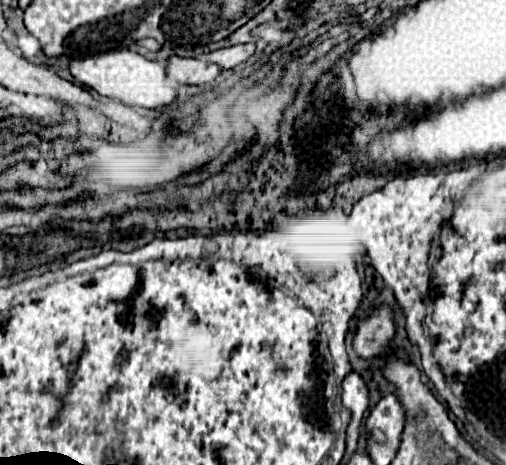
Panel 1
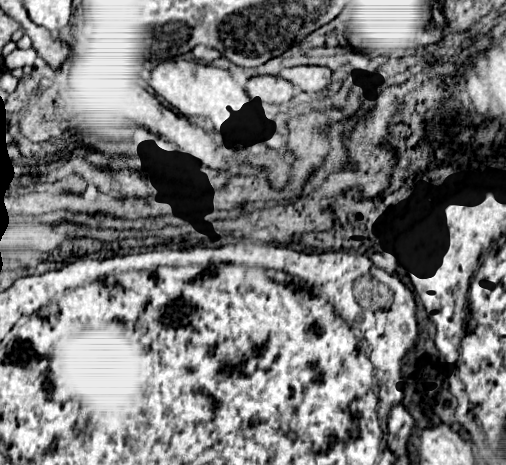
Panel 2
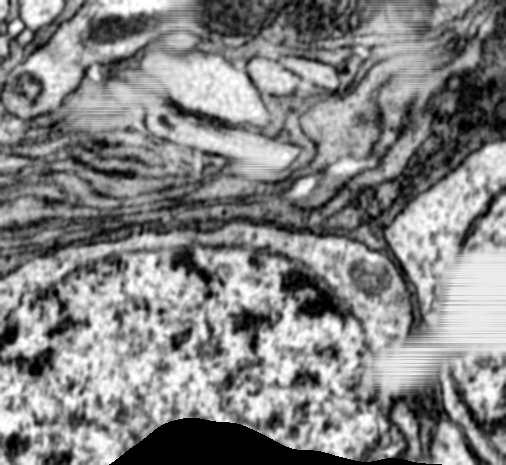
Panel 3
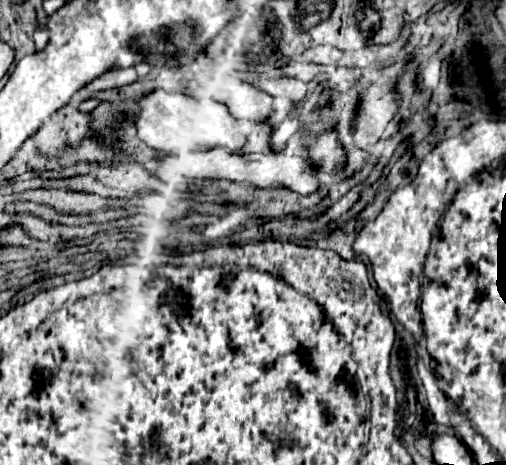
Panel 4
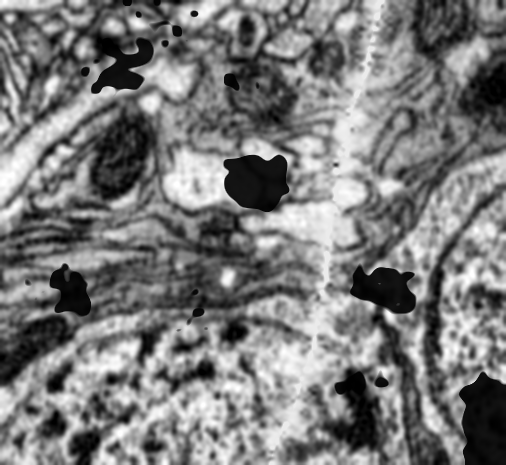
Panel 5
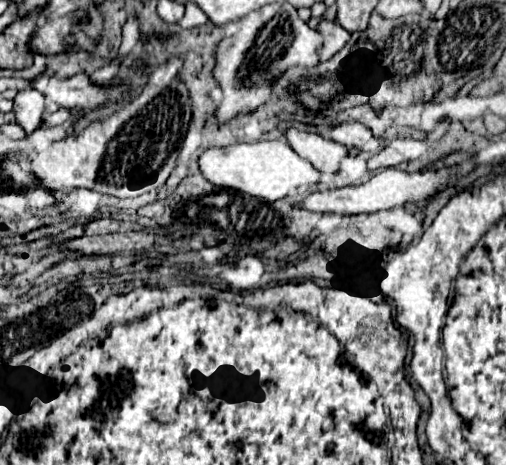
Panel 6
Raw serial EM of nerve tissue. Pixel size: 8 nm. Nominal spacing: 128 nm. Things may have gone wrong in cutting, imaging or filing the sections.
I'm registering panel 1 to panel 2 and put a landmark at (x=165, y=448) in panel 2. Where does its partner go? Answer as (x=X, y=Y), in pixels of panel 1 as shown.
(x=137, y=445)

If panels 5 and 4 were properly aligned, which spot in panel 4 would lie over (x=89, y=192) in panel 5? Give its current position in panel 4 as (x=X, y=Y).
(x=83, y=149)

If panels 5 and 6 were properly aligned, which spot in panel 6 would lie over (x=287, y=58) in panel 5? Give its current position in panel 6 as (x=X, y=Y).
(x=319, y=42)

